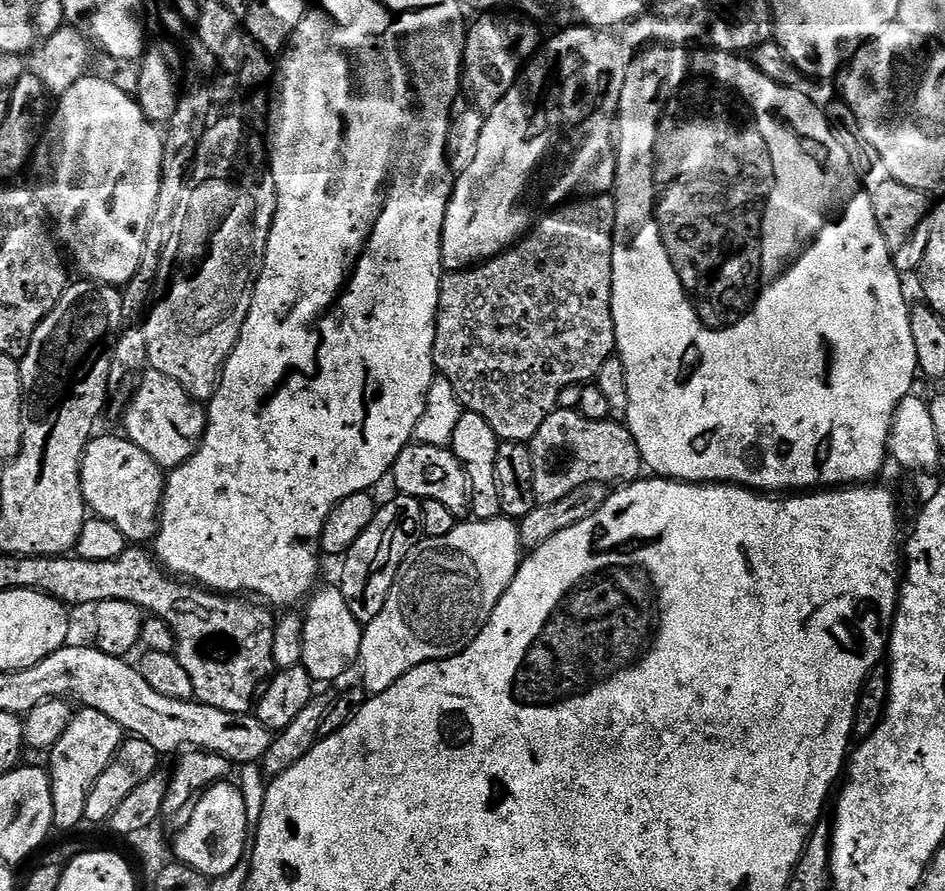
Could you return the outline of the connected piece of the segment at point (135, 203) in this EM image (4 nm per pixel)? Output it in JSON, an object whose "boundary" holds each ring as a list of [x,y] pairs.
{"boundary":[[[156,44],[153,48],[151,45],[145,51],[138,64],[140,77],[136,80],[136,100],[141,109],[118,85],[100,76],[86,74],[59,97],[57,104],[60,105],[52,116],[52,125],[46,128],[48,141],[45,144],[43,141],[34,153],[34,168],[36,164],[36,176],[40,179],[40,200],[49,218],[56,223],[55,235],[70,260],[72,255],[77,270],[97,285],[128,284],[142,262],[150,222],[158,206],[164,145],[161,129],[156,129],[148,120],[164,126],[174,114],[174,106],[180,97],[178,69],[181,64],[181,53],[179,56],[172,44]]]}

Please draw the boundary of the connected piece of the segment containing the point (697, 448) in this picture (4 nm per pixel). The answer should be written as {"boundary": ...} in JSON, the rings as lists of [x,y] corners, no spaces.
{"boundary":[[[652,46],[652,47],[649,47],[649,48],[648,48],[648,49],[647,49],[647,50],[644,50],[644,51],[641,51],[641,52],[640,52],[640,53],[639,53],[639,55],[637,55],[637,56],[640,56],[640,57],[638,57],[638,58],[637,58],[637,60],[635,60],[635,59],[633,59],[633,60],[632,60],[632,61],[631,61],[631,63],[629,63],[629,66],[628,66],[628,73],[627,73],[627,74],[626,74],[626,82],[625,82],[625,83],[624,83],[624,85],[623,85],[623,86],[622,86],[622,94],[621,94],[621,95],[620,95],[620,111],[619,111],[619,113],[618,113],[618,151],[617,151],[617,154],[616,154],[616,187],[615,187],[615,189],[614,189],[614,195],[615,195],[615,197],[616,197],[616,232],[615,232],[615,233],[614,233],[614,235],[613,235],[613,236],[612,236],[612,241],[613,241],[613,242],[614,242],[614,258],[613,258],[613,259],[612,259],[612,313],[613,313],[613,314],[614,314],[614,330],[615,330],[615,331],[616,331],[616,352],[617,352],[617,353],[618,353],[618,359],[620,359],[620,361],[621,361],[621,362],[622,362],[622,366],[623,366],[623,367],[624,367],[624,369],[625,369],[625,370],[626,370],[626,390],[627,390],[627,391],[628,391],[628,418],[627,418],[627,421],[626,421],[626,426],[627,426],[627,427],[628,427],[628,429],[629,429],[629,430],[630,430],[630,431],[632,431],[632,437],[633,437],[633,438],[634,438],[634,442],[635,442],[635,443],[636,443],[636,445],[637,445],[637,446],[638,446],[638,450],[639,450],[639,451],[640,451],[640,456],[641,456],[641,457],[642,457],[642,459],[644,459],[644,466],[645,466],[645,469],[647,469],[647,471],[648,471],[648,472],[649,472],[649,473],[652,473],[652,474],[655,474],[655,475],[656,475],[656,476],[657,476],[657,477],[660,477],[660,478],[663,478],[663,479],[665,479],[665,480],[675,480],[675,481],[677,481],[677,482],[683,482],[683,483],[685,483],[685,484],[707,484],[707,483],[709,483],[709,482],[723,482],[723,483],[725,483],[725,484],[735,484],[735,485],[736,485],[736,487],[738,487],[738,488],[750,488],[750,489],[753,489],[753,490],[755,490],[755,491],[757,491],[757,492],[759,492],[759,493],[761,493],[761,494],[804,494],[804,493],[807,493],[807,492],[808,492],[808,491],[809,491],[809,490],[831,490],[831,489],[834,489],[834,488],[843,488],[843,487],[845,487],[845,486],[864,486],[864,485],[867,485],[867,484],[868,484],[868,483],[869,483],[869,482],[872,482],[872,481],[875,481],[875,480],[872,480],[872,479],[874,479],[874,478],[875,478],[875,476],[876,476],[876,475],[878,475],[878,474],[879,474],[879,472],[880,472],[880,471],[882,471],[882,470],[883,470],[883,468],[884,468],[884,460],[885,460],[885,461],[887,461],[887,460],[888,460],[888,459],[889,459],[889,454],[888,454],[888,435],[889,435],[889,434],[890,434],[890,430],[891,430],[891,429],[892,429],[892,419],[893,419],[893,418],[894,418],[894,414],[895,414],[895,413],[896,413],[896,411],[897,411],[897,410],[898,410],[898,406],[899,406],[899,405],[900,405],[900,403],[901,403],[901,402],[902,402],[902,398],[906,398],[906,397],[907,397],[907,396],[911,396],[911,395],[913,395],[913,392],[914,392],[914,389],[915,389],[915,388],[912,388],[912,387],[914,387],[914,386],[915,386],[915,384],[916,384],[916,376],[917,376],[917,377],[918,377],[918,366],[919,366],[919,362],[918,362],[918,356],[916,356],[916,354],[915,354],[915,348],[914,348],[914,336],[913,336],[913,334],[912,334],[912,333],[911,333],[911,322],[912,322],[912,312],[911,312],[911,311],[910,311],[910,305],[909,305],[909,306],[908,306],[908,300],[907,300],[907,298],[906,298],[906,297],[904,297],[904,284],[903,284],[903,282],[902,282],[902,281],[900,281],[900,280],[903,280],[903,279],[902,279],[902,274],[901,274],[901,272],[899,272],[899,271],[898,271],[898,270],[897,270],[897,269],[896,269],[896,267],[895,267],[895,266],[894,266],[894,262],[893,262],[893,261],[892,261],[892,255],[891,255],[891,254],[890,254],[890,250],[889,250],[889,249],[888,249],[888,247],[887,247],[887,246],[886,246],[886,238],[882,238],[882,230],[878,230],[878,222],[877,222],[877,221],[876,221],[876,219],[875,219],[875,218],[874,218],[874,210],[873,210],[873,209],[872,209],[872,198],[871,198],[871,195],[869,195],[869,193],[867,193],[867,192],[865,192],[865,191],[864,191],[864,189],[863,189],[863,188],[861,188],[861,186],[860,186],[860,183],[858,183],[858,182],[857,182],[857,180],[856,180],[856,175],[855,175],[855,174],[854,174],[854,170],[853,170],[853,169],[852,169],[852,167],[851,167],[851,166],[850,166],[850,158],[846,158],[846,150],[842,150],[842,146],[841,146],[841,145],[840,145],[840,144],[839,144],[839,143],[838,143],[838,138],[834,138],[834,134],[833,134],[833,133],[832,133],[832,131],[831,131],[831,130],[830,130],[830,126],[829,126],[829,125],[828,125],[828,120],[827,120],[827,118],[825,118],[825,117],[824,117],[824,113],[823,113],[823,111],[822,111],[822,108],[821,108],[821,105],[819,105],[819,106],[818,106],[818,105],[816,105],[816,104],[815,104],[815,102],[814,102],[814,101],[815,101],[815,99],[813,99],[813,97],[812,97],[812,96],[803,96],[803,95],[802,95],[802,94],[801,94],[801,93],[800,93],[800,92],[798,92],[798,91],[796,91],[796,89],[794,89],[794,88],[783,88],[783,86],[781,86],[781,85],[780,85],[780,84],[775,84],[775,83],[774,83],[774,82],[770,82],[770,78],[766,78],[766,74],[762,74],[762,73],[761,73],[761,72],[760,72],[760,71],[759,71],[759,70],[757,70],[757,68],[756,68],[756,65],[755,65],[755,64],[753,64],[753,63],[752,63],[752,61],[751,61],[751,59],[748,59],[748,58],[745,58],[745,57],[744,57],[744,56],[743,56],[743,55],[740,55],[740,54],[733,54],[733,53],[731,53],[731,52],[717,52],[717,51],[715,51],[715,50],[693,50],[693,49],[692,49],[692,48],[691,48],[691,47],[688,47],[688,46]]]}

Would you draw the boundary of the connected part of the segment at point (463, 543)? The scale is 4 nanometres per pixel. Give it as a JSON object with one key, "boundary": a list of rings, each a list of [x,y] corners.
{"boundary":[[[511,518],[473,519],[471,523],[457,523],[446,538],[421,543],[402,562],[394,586],[386,598],[386,606],[382,606],[382,614],[378,614],[378,618],[363,629],[358,668],[364,671],[362,684],[369,693],[386,691],[394,686],[394,682],[398,682],[398,678],[418,666],[435,660],[448,660],[457,652],[466,651],[486,626],[490,614],[494,614],[494,606],[498,606],[502,594],[506,594],[520,568],[520,530],[517,521]]]}

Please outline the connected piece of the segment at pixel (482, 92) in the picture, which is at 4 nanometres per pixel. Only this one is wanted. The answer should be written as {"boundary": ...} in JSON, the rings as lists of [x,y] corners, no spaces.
{"boundary":[[[484,14],[481,20],[471,21],[464,37],[464,67],[462,96],[477,112],[489,113],[520,79],[520,73],[542,47],[540,32],[527,19],[507,20],[500,14]]]}

